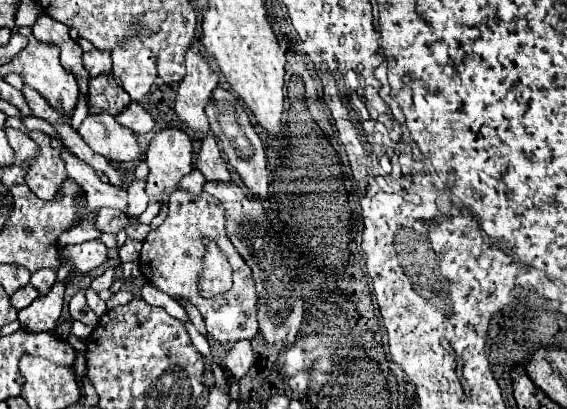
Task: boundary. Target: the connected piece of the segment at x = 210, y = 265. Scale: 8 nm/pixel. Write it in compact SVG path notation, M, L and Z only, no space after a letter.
M205 241L205 245L207 245L207 253L205 253L205 265L203 265L199 289L203 297L215 297L231 287L231 267L213 241Z

